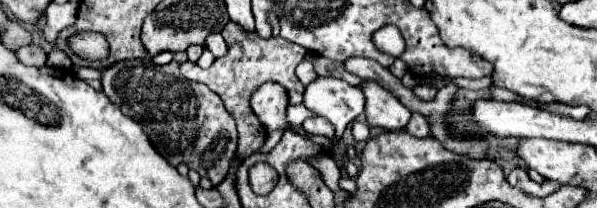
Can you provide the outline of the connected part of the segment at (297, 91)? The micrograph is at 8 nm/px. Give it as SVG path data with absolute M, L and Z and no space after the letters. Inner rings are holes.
M229 21L223 31L221 31L223 39L227 41L227 55L215 59L215 63L209 69L201 69L191 65L189 61L181 65L181 75L189 81L201 81L205 83L211 91L215 91L223 103L225 109L233 115L235 123L237 123L237 133L239 133L239 141L237 141L237 159L249 157L257 151L261 151L265 137L267 137L267 129L263 127L263 123L257 119L257 115L253 115L253 109L249 107L249 99L253 95L253 91L257 91L263 83L275 81L280 83L290 93L290 105L298 105L303 102L303 93L305 86L297 79L295 75L295 67L303 61L305 57L305 47L289 43L281 37L271 37L271 39L261 39L257 33L249 33L243 27L237 27L233 21Z

